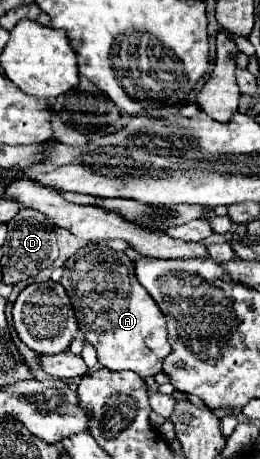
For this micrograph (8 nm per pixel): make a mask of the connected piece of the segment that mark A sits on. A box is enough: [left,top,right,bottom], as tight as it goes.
[61,243,169,377]

